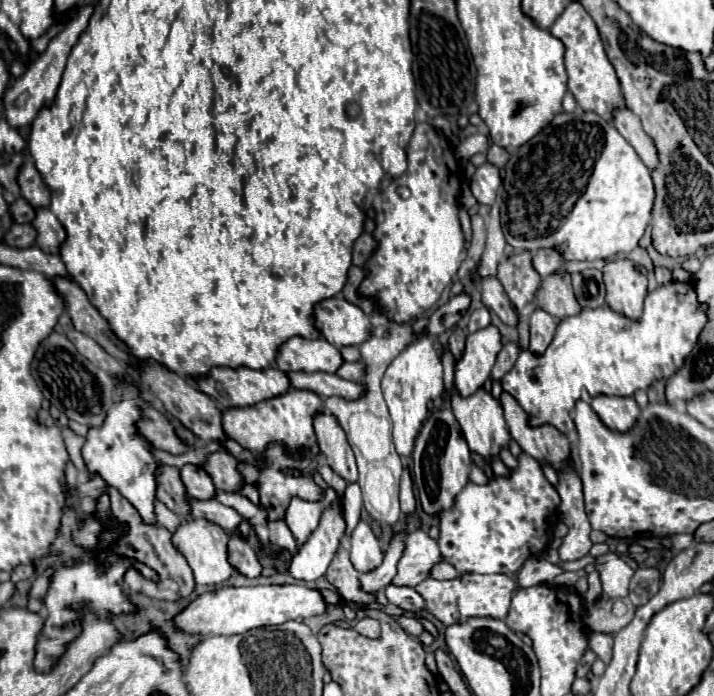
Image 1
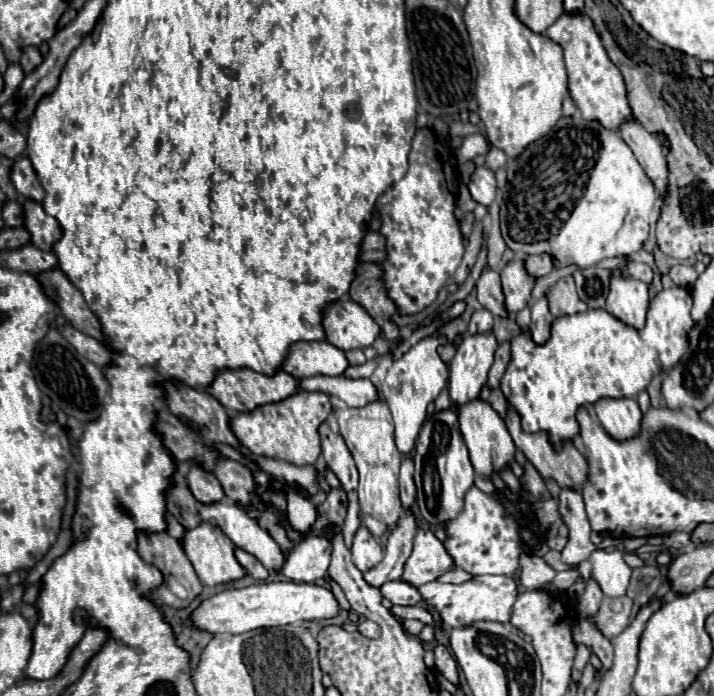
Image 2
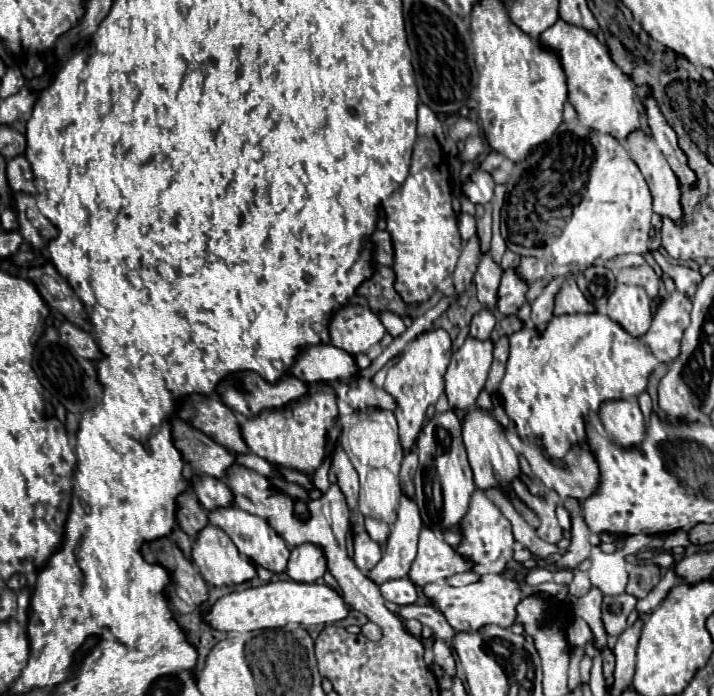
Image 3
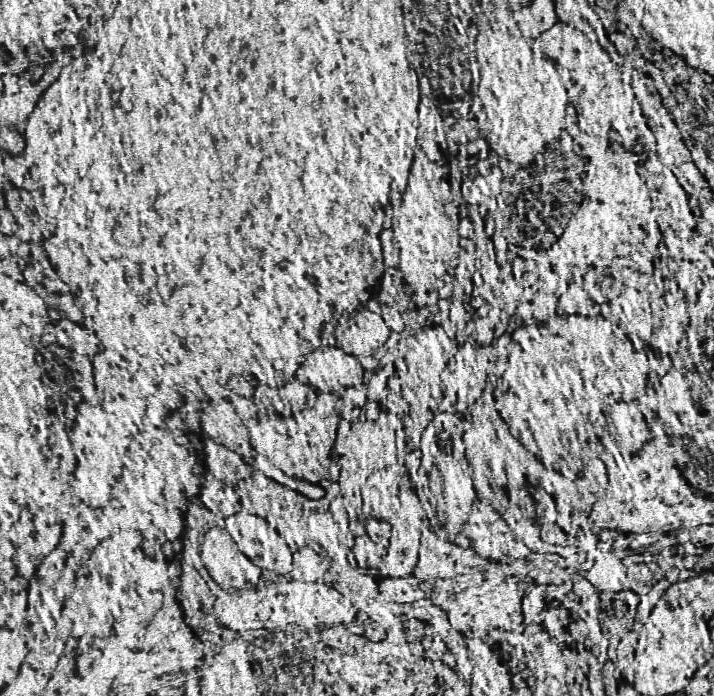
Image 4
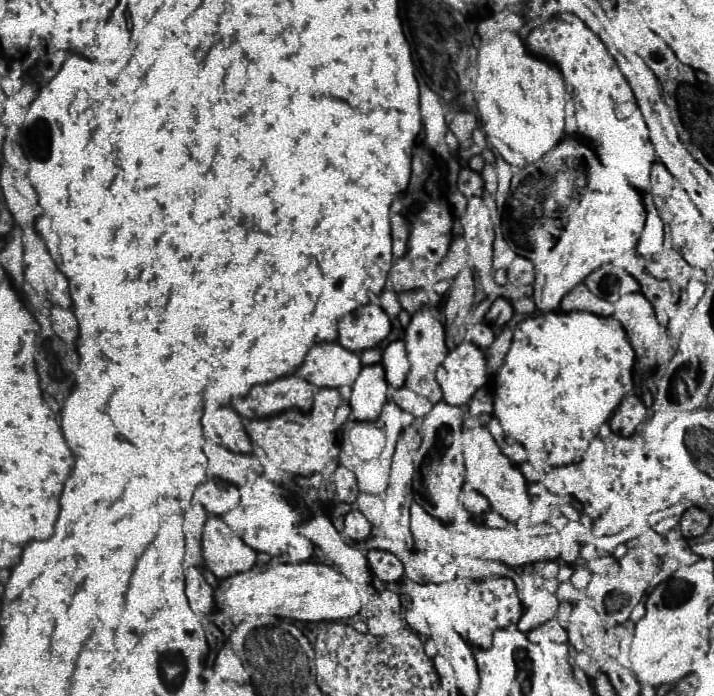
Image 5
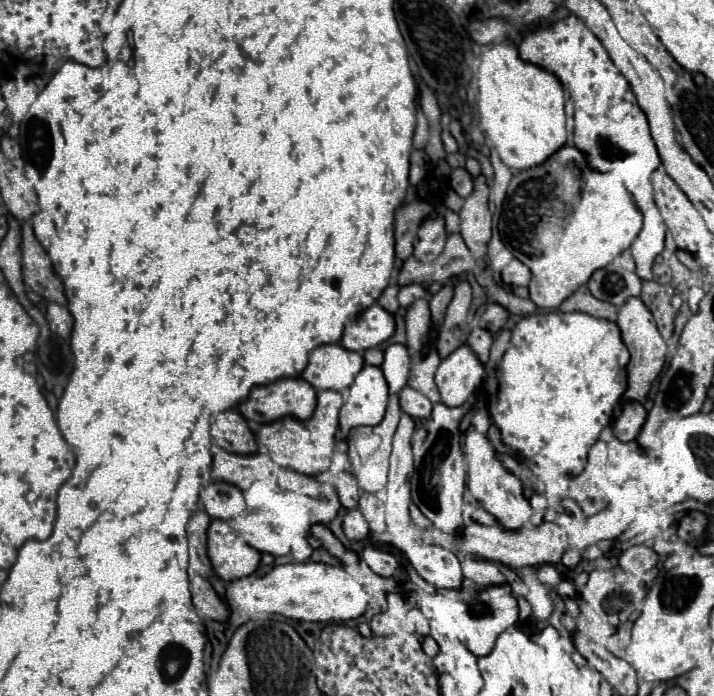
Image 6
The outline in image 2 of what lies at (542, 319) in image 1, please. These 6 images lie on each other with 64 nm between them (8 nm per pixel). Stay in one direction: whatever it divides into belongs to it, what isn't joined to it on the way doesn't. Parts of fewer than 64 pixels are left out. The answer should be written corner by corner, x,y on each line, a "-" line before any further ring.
540,298
532,304
532,324
530,324
530,334
534,344
546,344
550,336
554,316
548,312
548,302
546,298

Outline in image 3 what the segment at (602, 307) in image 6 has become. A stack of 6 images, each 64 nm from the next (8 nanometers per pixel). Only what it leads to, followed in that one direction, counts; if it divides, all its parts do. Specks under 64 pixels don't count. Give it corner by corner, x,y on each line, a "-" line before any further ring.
568,276
564,280
560,292
556,294
556,304
554,304
554,316
560,314
578,314
578,312
594,312
596,308
584,298
584,294
578,290
574,276

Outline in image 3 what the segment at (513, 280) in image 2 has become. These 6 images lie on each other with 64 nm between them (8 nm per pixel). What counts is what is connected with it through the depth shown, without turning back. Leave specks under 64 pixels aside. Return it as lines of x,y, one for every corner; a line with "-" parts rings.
508,268
502,274
502,282
500,282
500,290
498,290
498,312
504,316
516,314
522,304
526,302
526,292
528,292
528,284
524,284
524,280
520,280
516,268

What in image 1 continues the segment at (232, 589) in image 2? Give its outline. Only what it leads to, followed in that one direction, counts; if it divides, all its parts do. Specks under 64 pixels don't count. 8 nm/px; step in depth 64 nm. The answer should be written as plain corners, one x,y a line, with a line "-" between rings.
241,574
230,577
224,582
218,590
212,592
202,592
200,596
196,596
194,602
190,602
184,610
180,610
174,616
174,626
180,632
186,634
200,634
200,636
212,636
212,634
242,634
248,632
252,628
260,628
260,626
276,626
276,624
284,624
286,620
302,620
308,616
316,616
326,612
326,602
322,598
322,594
318,590
306,588
306,586
290,586
284,585
265,585
261,581
263,577
251,579

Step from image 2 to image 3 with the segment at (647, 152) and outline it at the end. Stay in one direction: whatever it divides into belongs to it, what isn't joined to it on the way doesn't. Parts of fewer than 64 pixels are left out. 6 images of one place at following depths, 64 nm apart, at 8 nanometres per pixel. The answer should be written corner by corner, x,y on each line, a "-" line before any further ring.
638,128
636,132
630,132
626,136
626,146
650,186
654,198
654,212
658,216
668,216
674,222
680,222
682,186
672,172
666,156
656,148
652,134
646,128

